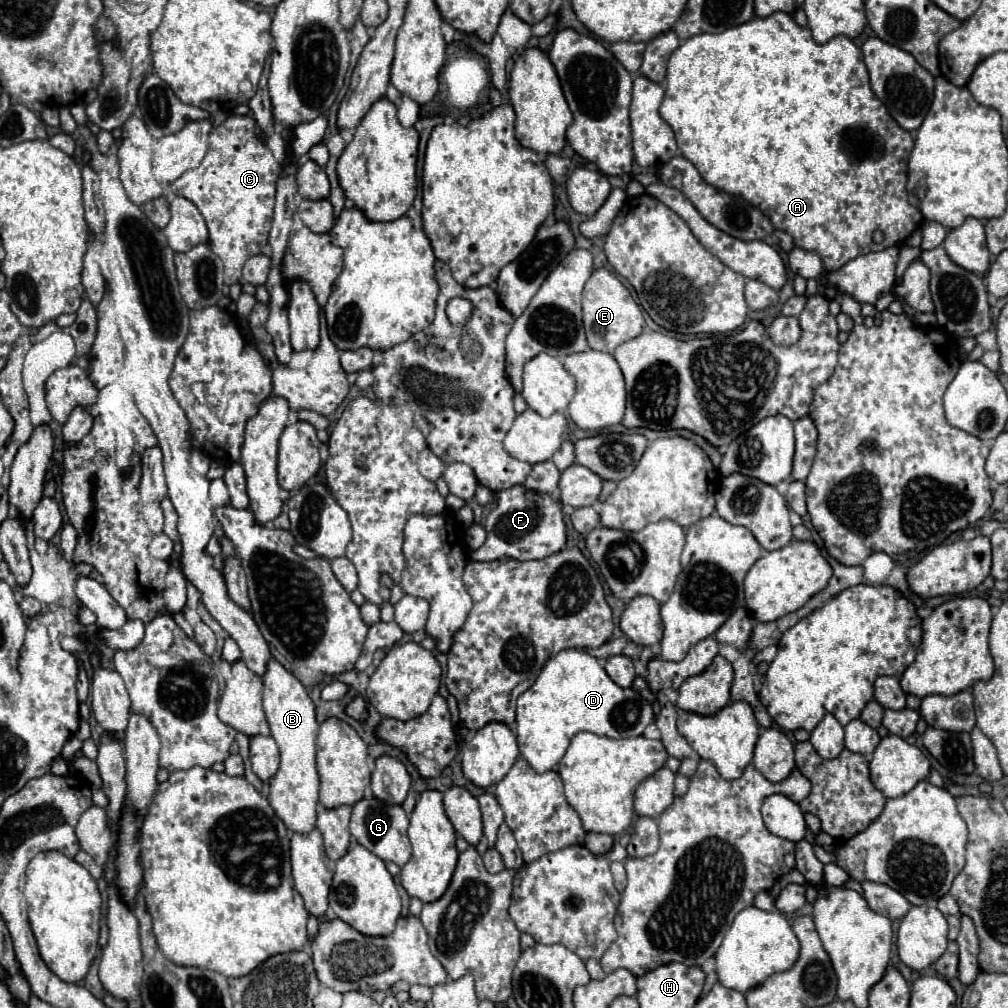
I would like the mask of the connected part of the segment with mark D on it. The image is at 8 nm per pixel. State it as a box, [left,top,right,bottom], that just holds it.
[510,648,654,772]

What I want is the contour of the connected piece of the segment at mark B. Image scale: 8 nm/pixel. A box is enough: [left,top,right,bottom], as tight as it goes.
[264,658,318,834]

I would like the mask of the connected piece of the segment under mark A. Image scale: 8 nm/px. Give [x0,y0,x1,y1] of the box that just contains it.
[660,12,924,270]

